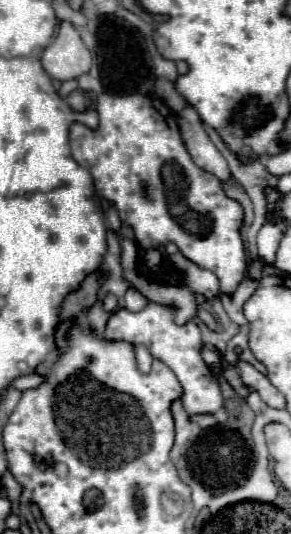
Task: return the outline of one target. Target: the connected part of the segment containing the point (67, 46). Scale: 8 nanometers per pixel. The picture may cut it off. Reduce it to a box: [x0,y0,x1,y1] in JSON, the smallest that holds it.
[42,23,90,81]

